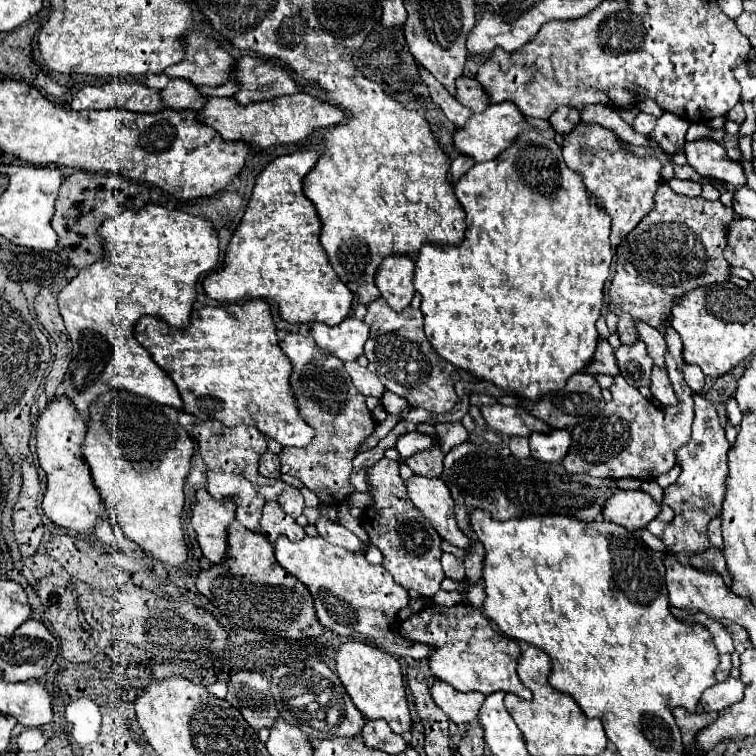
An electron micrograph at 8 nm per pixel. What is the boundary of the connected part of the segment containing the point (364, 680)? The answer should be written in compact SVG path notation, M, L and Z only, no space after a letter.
M348 640L336 652L336 674L340 676L346 692L350 694L358 710L366 716L366 720L382 718L390 724L390 728L396 734L404 734L410 730L412 718L410 718L408 700L406 700L404 674L402 674L400 662L392 654L366 642Z

